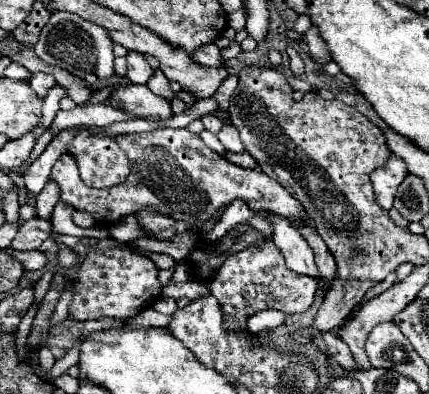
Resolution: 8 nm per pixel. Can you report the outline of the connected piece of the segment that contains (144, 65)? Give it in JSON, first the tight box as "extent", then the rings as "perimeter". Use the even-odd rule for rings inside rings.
{"extent":[126,52,154,84],"perimeter":[[[128,52],[126,60],[128,60],[128,74],[126,76],[130,78],[130,82],[134,82],[134,84],[146,84],[152,78],[154,72],[152,72],[150,64],[146,62],[146,58],[142,54]]]}

